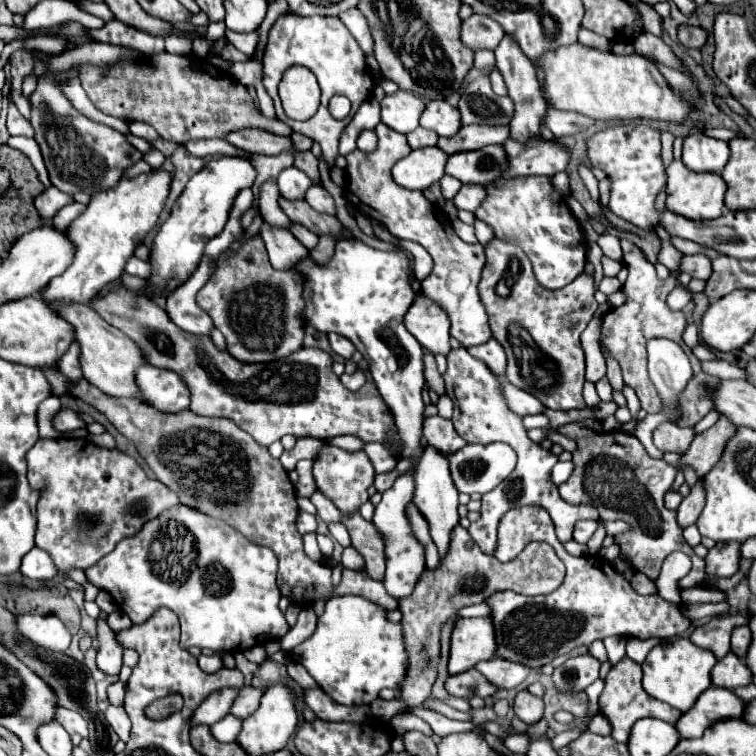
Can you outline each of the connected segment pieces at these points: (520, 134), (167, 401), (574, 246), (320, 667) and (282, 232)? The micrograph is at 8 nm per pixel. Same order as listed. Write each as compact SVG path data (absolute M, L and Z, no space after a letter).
M511 35L503 37L503 41L495 49L495 57L497 57L497 69L501 71L501 75L505 79L505 85L509 89L509 97L515 103L515 117L509 123L509 137L519 141L519 143L539 139L541 137L539 123L541 123L543 113L547 111L547 105L545 105L545 99L541 95L541 87L539 87L539 81L537 81L537 75L535 75L535 67L531 65L527 55L523 55L521 47L515 43L515 39L511 39Z
M139 367L135 375L139 399L163 413L179 413L189 409L189 389L177 373L159 367Z
M549 177L499 179L497 187L487 189L487 199L475 211L475 217L489 223L495 229L495 237L511 239L523 247L533 263L537 281L545 289L561 289L583 273L587 263L585 235L565 199L551 187Z
M357 595L329 599L315 633L291 651L291 659L301 663L339 705L369 705L385 687L399 691L409 667L401 623L387 621L383 607Z
M263 223L259 235L265 241L271 265L275 269L287 271L287 269L295 267L305 255L309 255L309 251L291 235L289 229L271 227L269 223Z

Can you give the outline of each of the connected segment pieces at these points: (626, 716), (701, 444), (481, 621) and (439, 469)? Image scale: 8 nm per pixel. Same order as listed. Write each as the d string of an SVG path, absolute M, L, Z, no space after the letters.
M621 659L615 667L611 667L607 679L605 679L605 689L599 697L599 709L601 713L609 719L611 727L613 727L613 733L611 737L619 743L627 743L629 739L629 733L631 733L631 727L635 725L637 719L645 719L645 717L655 717L655 719L661 719L661 721L667 721L667 723L677 723L677 719L681 717L679 711L675 711L671 705L667 703L661 703L661 701L655 701L653 697L649 697L642 687L642 669L638 663L633 663L631 659Z
M719 417L719 421L711 429L703 431L691 441L689 449L679 459L679 467L683 471L691 467L697 473L697 477L703 477L717 463L719 455L723 453L725 441L731 437L733 431L735 431L735 425L731 425L729 419Z
M491 617L457 619L451 631L451 649L447 673L463 673L475 667L479 661L487 661L495 655L495 629Z
M427 445L423 451L423 457L417 465L415 471L415 505L419 509L419 513L425 517L425 521L429 523L429 531L431 531L431 539L437 545L439 557L443 559L443 555L447 555L449 551L449 543L451 543L451 531L459 525L459 501L457 501L457 491L455 485L451 481L449 475L449 463L447 459L441 455L439 449Z

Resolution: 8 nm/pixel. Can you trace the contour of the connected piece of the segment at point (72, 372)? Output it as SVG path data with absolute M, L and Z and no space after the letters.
M73 343L73 345L69 347L69 351L63 353L63 357L59 359L59 369L61 369L67 377L71 377L73 381L77 381L79 377L83 377L83 375L81 375L81 367L79 367L79 345L77 345L77 343Z

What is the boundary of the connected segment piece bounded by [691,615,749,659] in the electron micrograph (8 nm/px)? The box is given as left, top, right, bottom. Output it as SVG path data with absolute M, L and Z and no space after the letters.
M725 615L725 617L713 617L709 623L697 627L691 633L691 641L697 647L709 649L715 653L717 659L723 659L731 649L731 631L739 625L747 625L749 617L745 615Z

